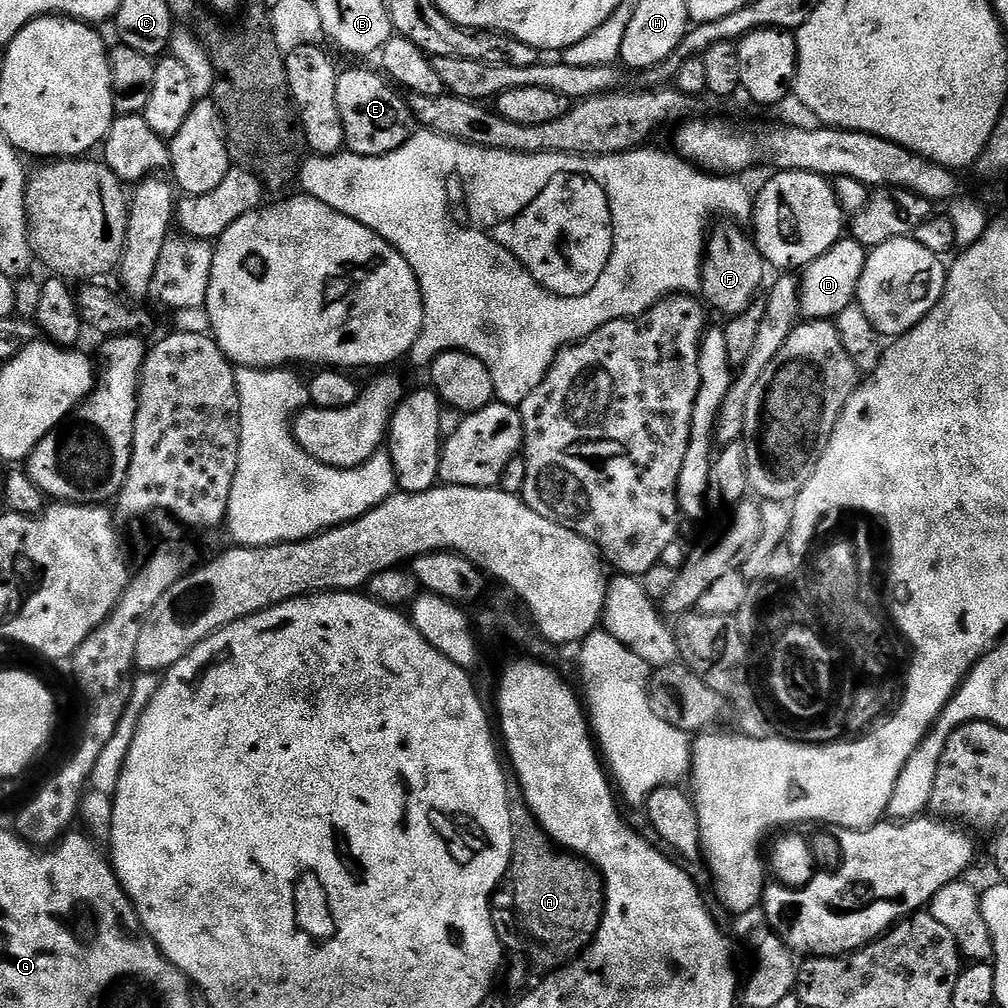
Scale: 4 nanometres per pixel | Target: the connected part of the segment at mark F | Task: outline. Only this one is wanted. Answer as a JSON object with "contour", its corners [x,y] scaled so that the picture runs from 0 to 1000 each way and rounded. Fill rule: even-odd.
{"contour":[[[710,221],[705,223],[700,234],[698,266],[694,269],[694,290],[697,301],[703,307],[711,306],[718,315],[725,315],[736,312],[736,308],[740,308],[740,304],[744,304],[755,293],[759,285],[760,263],[756,252],[750,247],[747,235],[739,227],[738,231],[733,221]]]}

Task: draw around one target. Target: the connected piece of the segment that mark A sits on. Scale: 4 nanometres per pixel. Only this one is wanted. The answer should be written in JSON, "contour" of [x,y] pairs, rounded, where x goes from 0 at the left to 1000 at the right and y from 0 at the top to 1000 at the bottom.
{"contour":[[[518,792],[507,793],[505,798],[507,800],[508,843],[504,876],[506,875],[508,879],[510,889],[508,901],[521,929],[528,927],[532,931],[532,944],[528,944],[528,964],[536,966],[536,964],[560,954],[587,927],[587,923],[593,915],[593,909],[595,909],[595,902],[599,900],[598,870],[582,854],[568,849],[566,846],[553,843],[549,834],[536,822],[536,817],[529,812],[528,806]]]}

